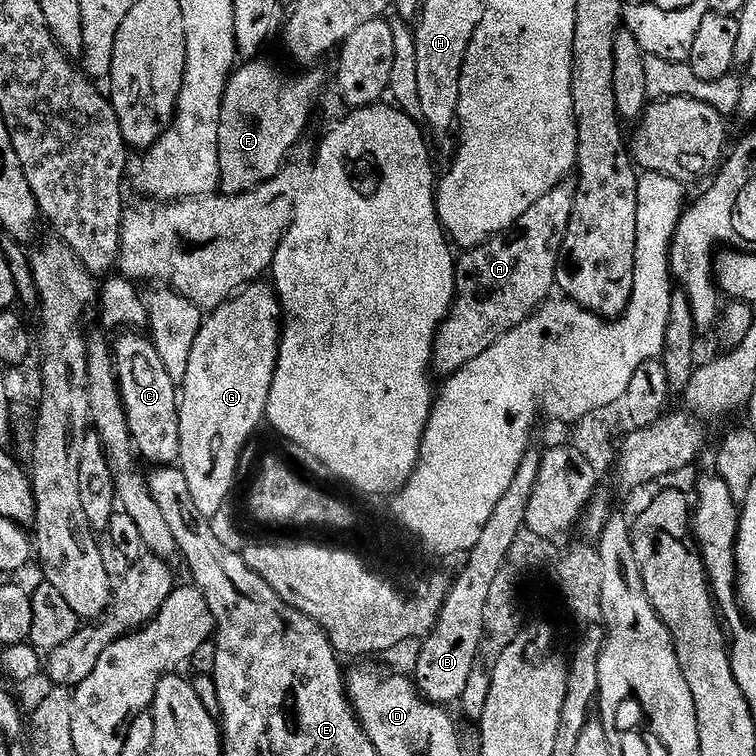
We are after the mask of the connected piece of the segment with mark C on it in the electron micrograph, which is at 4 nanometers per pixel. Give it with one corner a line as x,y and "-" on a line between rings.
124,336
115,342
117,384
135,451
141,457
144,455
152,466
172,466
180,458
178,386
171,381
151,339
143,338

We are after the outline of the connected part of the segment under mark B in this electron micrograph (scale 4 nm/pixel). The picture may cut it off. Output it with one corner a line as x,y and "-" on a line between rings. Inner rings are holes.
529,450
522,458
518,474
514,474
514,482
510,482
509,489
502,496
502,502
498,502
494,514
490,514
490,522
486,522
482,538
478,538
471,552
467,553
465,560
468,561
465,562
460,577
451,583
436,629
429,632
419,645
420,657
416,660
414,683
420,694
432,703
448,706
452,701
459,701
466,690
471,672
478,666
486,598
489,597
490,586
493,585
503,560
520,532
525,530
527,507
538,481
540,460
541,453
536,450

